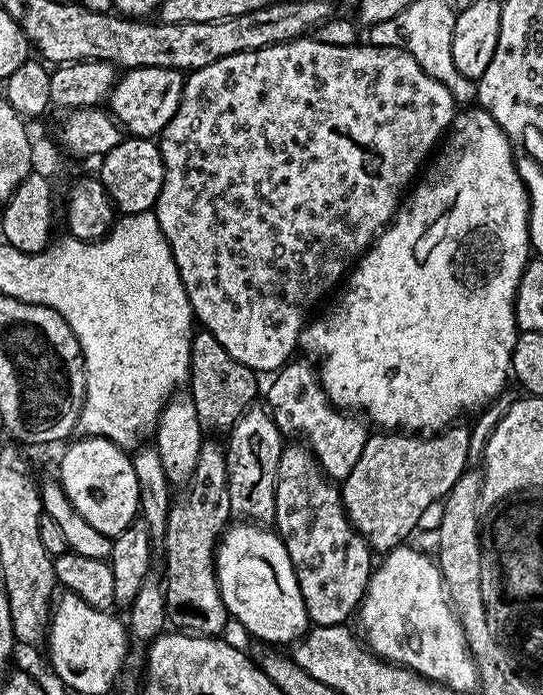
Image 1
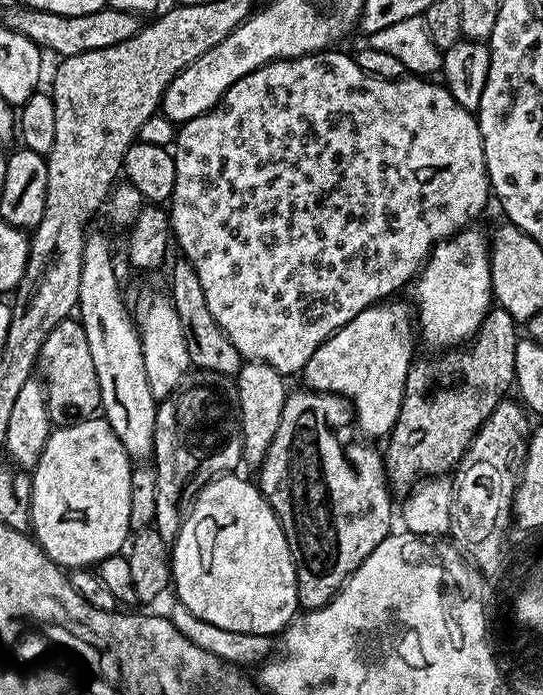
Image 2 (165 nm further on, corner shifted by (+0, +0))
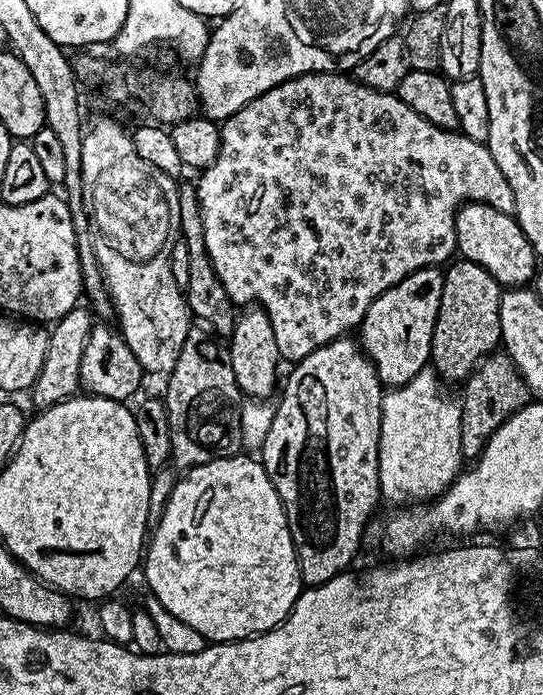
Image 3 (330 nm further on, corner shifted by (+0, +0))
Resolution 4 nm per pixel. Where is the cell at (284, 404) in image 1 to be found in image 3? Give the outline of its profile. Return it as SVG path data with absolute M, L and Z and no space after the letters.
M439 267L411 272L402 282L390 286L366 310L358 325L358 343L364 355L376 367L381 385L399 386L410 382L429 367L432 359L434 322L438 318L438 302L442 298L444 274Z

